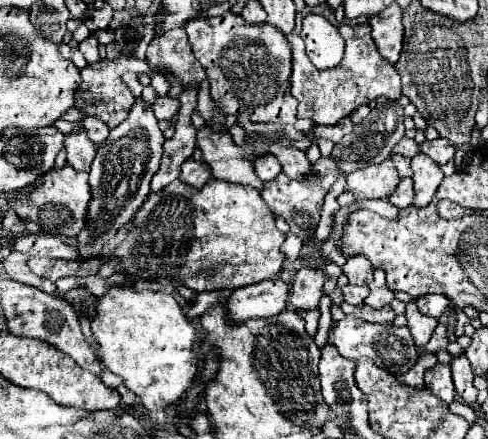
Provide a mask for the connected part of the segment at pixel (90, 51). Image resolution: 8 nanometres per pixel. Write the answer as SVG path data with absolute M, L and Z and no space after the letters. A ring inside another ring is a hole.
M91 32L89 38L85 38L85 40L79 44L79 50L83 52L83 56L87 58L89 64L99 60L99 52L97 52L97 48L99 48L99 42L97 42L97 34L95 34L95 32Z

